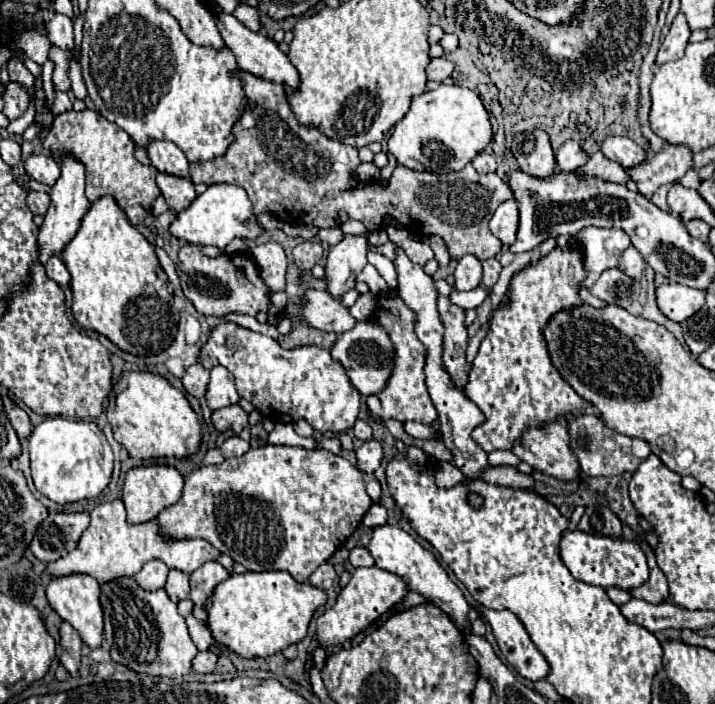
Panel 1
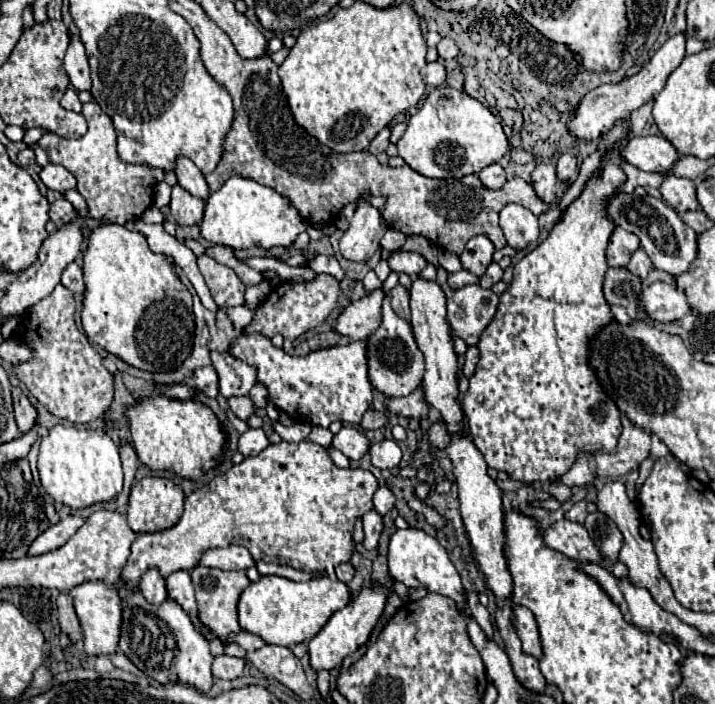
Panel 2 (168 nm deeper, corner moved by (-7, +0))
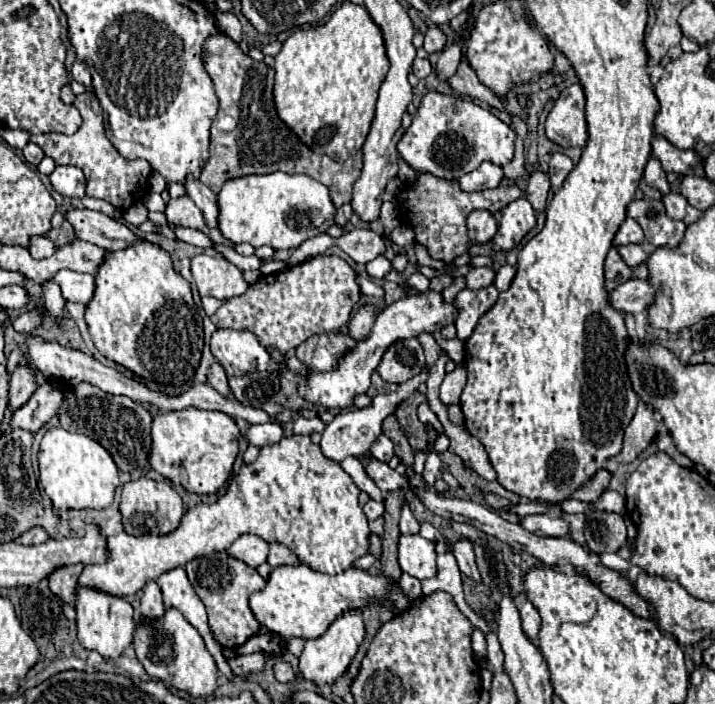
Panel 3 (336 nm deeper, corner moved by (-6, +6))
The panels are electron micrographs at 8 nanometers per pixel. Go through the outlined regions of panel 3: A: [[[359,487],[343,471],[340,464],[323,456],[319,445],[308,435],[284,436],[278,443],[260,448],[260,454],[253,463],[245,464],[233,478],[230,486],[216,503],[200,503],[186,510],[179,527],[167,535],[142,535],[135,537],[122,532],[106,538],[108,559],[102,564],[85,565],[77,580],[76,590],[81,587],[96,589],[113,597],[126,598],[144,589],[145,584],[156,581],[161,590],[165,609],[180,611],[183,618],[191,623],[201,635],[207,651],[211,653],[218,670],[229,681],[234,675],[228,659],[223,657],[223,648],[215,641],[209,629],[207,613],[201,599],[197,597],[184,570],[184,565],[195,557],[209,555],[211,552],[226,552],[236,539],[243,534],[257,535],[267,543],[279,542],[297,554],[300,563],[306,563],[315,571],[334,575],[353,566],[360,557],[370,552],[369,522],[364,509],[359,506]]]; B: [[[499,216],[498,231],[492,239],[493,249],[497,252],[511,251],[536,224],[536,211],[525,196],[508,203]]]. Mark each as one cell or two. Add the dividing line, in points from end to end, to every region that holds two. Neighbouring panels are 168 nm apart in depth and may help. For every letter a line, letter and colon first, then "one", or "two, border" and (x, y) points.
A: two, border (183, 567), (176, 566), (166, 570), (156, 580)
B: one

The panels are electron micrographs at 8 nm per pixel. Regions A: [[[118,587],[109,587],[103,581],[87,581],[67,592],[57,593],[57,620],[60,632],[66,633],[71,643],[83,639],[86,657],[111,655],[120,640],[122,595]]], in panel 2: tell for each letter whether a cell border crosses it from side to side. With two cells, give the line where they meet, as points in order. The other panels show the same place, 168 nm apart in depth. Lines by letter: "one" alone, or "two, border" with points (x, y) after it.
A: two, border (67, 592), (78, 619), (83, 638)

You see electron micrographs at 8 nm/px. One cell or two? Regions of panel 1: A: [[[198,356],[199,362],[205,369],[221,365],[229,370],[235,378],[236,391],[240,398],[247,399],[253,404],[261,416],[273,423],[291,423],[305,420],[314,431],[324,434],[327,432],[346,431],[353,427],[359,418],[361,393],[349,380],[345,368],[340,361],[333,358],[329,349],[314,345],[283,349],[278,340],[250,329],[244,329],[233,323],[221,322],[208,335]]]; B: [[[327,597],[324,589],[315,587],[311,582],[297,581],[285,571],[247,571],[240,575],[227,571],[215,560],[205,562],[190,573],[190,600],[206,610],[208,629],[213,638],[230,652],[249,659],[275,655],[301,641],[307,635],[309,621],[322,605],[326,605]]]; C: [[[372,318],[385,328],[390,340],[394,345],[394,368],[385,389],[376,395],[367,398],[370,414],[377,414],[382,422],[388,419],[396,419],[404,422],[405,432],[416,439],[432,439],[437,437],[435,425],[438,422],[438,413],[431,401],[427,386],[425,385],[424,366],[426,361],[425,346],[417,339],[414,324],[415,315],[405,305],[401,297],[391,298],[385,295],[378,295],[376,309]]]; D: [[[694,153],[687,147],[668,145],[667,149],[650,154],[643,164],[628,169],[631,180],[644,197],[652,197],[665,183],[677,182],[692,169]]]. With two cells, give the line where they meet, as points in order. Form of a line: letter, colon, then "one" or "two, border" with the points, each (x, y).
A: one
B: two, border (231, 573), (213, 590), (209, 596), (209, 604), (206, 610)
C: two, border (404, 422), (414, 420), (434, 425)
D: one

